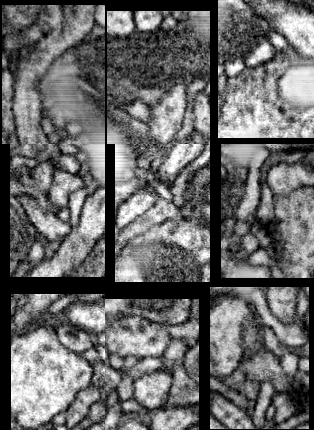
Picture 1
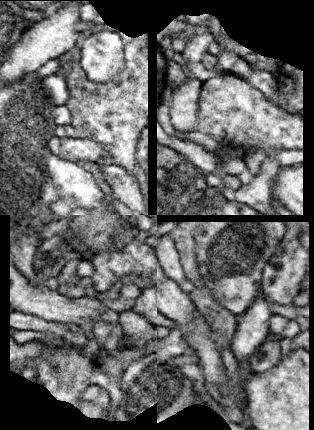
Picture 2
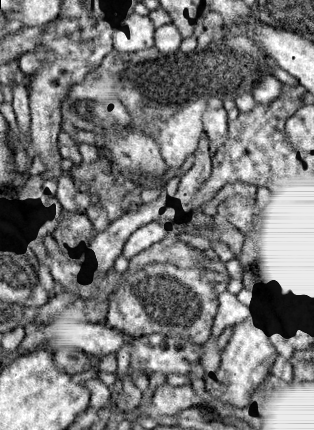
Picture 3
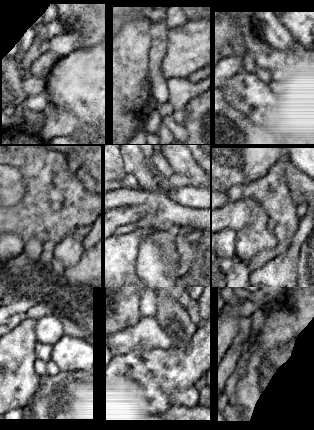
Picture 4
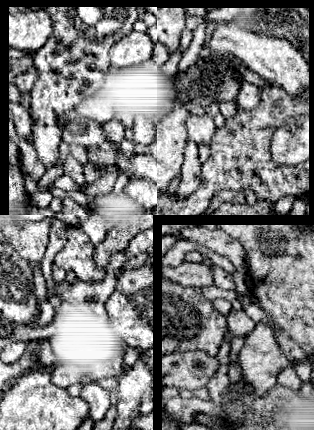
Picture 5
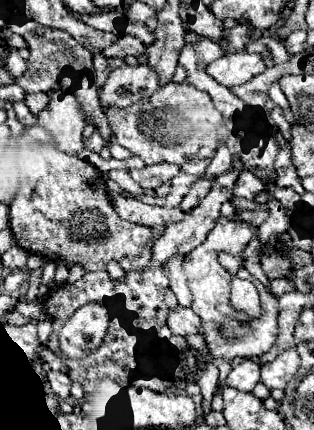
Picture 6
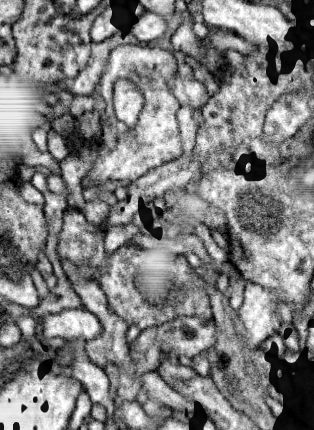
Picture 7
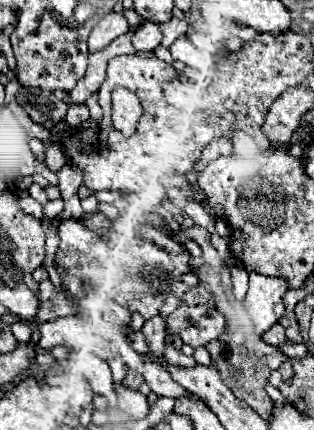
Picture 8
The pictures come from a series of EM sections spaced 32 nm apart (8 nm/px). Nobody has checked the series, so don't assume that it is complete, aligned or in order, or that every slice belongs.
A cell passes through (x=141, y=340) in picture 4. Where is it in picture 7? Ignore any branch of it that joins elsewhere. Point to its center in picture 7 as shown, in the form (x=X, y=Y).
(x=88, y=79)

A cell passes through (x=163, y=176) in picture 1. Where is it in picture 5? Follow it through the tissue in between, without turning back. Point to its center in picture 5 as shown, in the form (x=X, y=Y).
(x=191, y=168)

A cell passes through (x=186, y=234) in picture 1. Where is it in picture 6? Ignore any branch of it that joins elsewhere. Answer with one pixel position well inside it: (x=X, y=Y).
(x=177, y=124)

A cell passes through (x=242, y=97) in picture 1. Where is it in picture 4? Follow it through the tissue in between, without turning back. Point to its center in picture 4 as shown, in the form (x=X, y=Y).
(x=55, y=201)

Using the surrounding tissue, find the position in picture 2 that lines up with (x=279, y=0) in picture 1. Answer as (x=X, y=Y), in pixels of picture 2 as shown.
(x=13, y=53)

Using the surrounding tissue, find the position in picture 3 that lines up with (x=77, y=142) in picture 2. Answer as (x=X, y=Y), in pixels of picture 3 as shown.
(x=223, y=126)

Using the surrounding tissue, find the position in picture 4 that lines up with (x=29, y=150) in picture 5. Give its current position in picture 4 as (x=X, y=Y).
(x=236, y=344)

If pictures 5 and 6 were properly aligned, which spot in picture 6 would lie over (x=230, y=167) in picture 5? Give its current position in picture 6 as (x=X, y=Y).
(x=140, y=289)

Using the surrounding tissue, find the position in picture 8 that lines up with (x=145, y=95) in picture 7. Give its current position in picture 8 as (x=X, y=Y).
(x=142, y=104)

